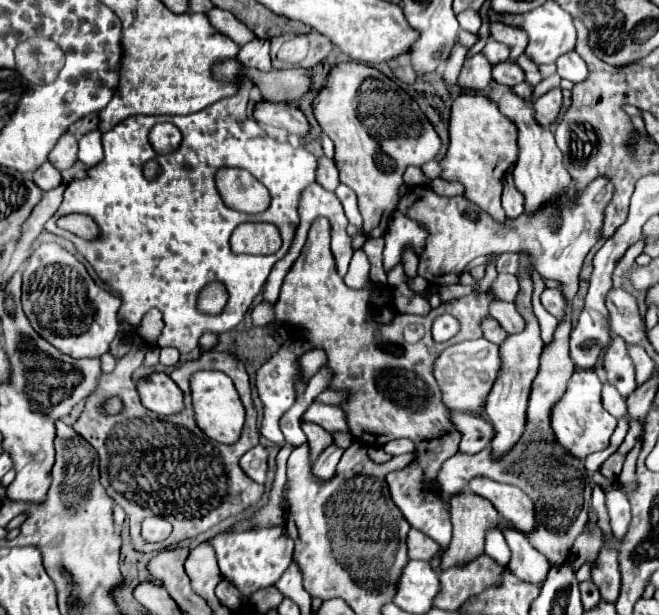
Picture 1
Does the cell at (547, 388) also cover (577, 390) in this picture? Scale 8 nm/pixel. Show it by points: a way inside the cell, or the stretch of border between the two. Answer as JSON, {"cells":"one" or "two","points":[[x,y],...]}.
{"cells":"two","points":[[575,371],[568,381],[566,392],[554,403],[551,410],[550,425],[552,426],[556,443],[560,444]]}

